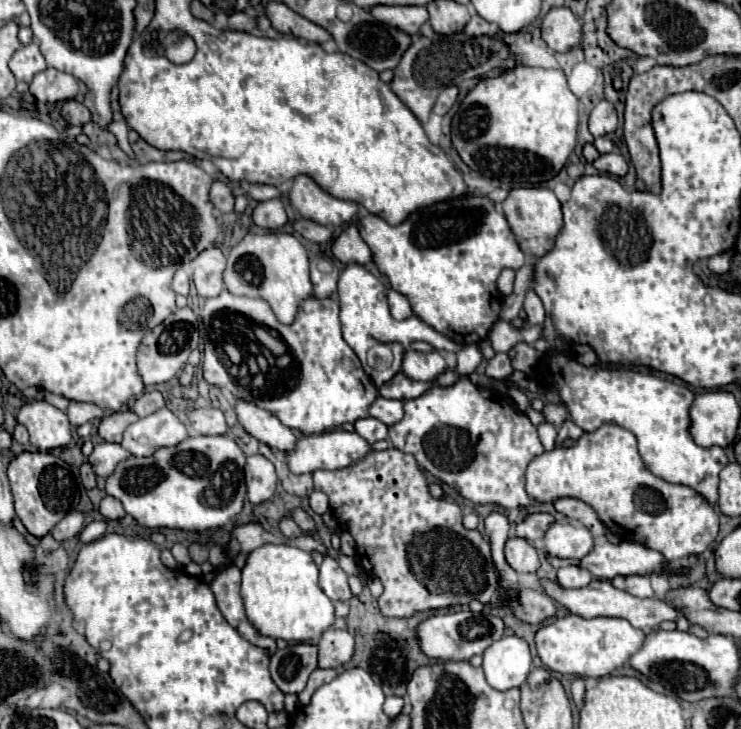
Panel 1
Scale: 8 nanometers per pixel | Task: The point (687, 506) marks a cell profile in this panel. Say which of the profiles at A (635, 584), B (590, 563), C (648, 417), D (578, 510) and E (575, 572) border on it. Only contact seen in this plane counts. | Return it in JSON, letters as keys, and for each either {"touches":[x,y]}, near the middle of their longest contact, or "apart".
{"A":"apart","B":{"touches":[648,547]},"C":{"touches":[648,466]},"D":{"touches":[589,506]},"E":"apart"}

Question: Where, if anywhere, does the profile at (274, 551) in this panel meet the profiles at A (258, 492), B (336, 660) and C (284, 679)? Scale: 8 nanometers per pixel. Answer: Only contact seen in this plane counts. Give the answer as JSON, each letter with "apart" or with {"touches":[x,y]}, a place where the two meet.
{"A":"apart","B":{"touches":[323,633]},"C":{"touches":[297,641]}}

